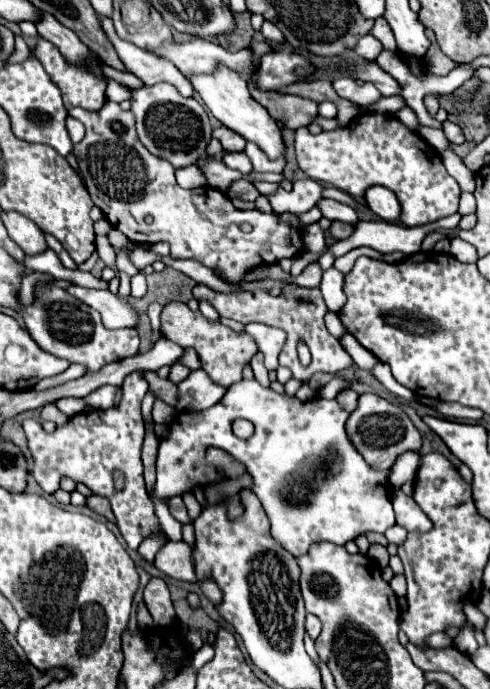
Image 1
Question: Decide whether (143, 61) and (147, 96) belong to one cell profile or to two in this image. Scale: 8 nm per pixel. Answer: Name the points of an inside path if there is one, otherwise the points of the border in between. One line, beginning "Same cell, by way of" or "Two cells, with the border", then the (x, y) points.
Two cells, with the border (145, 86), (154, 86), (155, 84), (169, 83), (172, 84), (172, 87), (176, 88), (176, 91), (181, 96), (194, 97)

